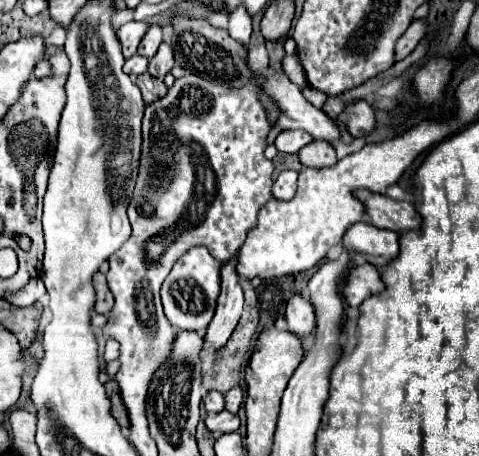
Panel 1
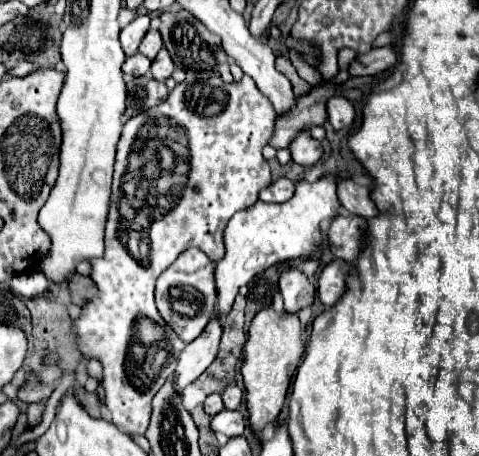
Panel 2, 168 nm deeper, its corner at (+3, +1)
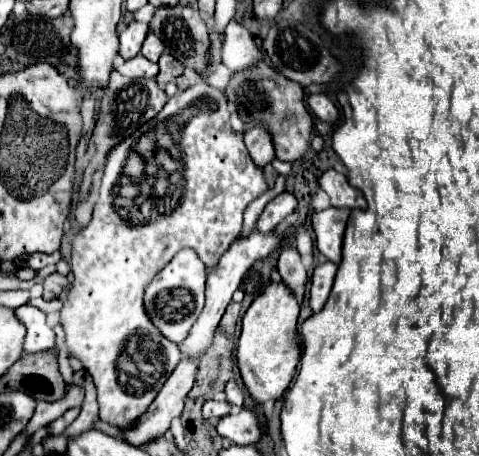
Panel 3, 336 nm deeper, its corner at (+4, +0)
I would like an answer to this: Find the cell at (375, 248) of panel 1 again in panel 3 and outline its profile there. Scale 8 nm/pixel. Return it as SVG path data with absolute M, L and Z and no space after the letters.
M328 207L322 211L312 211L312 229L316 235L316 249L332 263L342 259L342 237L350 209Z

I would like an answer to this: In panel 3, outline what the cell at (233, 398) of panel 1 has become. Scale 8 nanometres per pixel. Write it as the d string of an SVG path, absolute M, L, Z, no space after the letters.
M228 381L226 383L226 399L230 405L234 407L242 407L244 405L244 393L242 389L236 385L236 381Z

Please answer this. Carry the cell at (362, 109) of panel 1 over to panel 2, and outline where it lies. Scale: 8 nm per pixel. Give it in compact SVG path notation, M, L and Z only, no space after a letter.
M345 96L329 98L327 114L329 114L329 122L333 124L335 130L349 128L353 124L353 120L355 120L355 108Z

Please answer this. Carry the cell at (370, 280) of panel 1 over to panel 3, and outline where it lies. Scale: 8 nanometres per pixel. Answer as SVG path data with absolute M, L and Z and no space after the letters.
M326 261L314 269L312 287L310 287L310 307L314 313L318 313L324 307L324 303L330 295L336 271L338 271L338 265L332 261Z

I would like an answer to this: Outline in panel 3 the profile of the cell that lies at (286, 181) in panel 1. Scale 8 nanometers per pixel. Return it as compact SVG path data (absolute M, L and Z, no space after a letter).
M280 193L276 195L264 209L264 213L260 215L258 223L256 223L256 229L260 233L270 233L274 231L290 213L294 213L296 209L296 197L292 193Z

